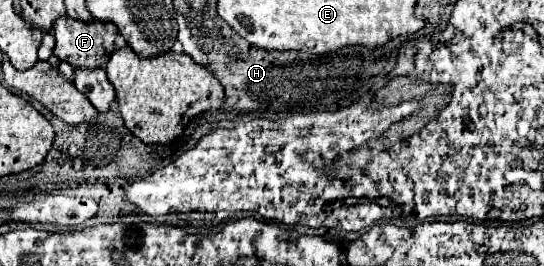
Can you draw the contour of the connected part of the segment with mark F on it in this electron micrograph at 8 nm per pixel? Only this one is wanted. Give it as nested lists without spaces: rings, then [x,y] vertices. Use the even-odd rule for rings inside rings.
[[[59,17],[53,25],[55,55],[73,67],[105,67],[113,41],[117,37],[115,25],[109,21],[75,21]]]

